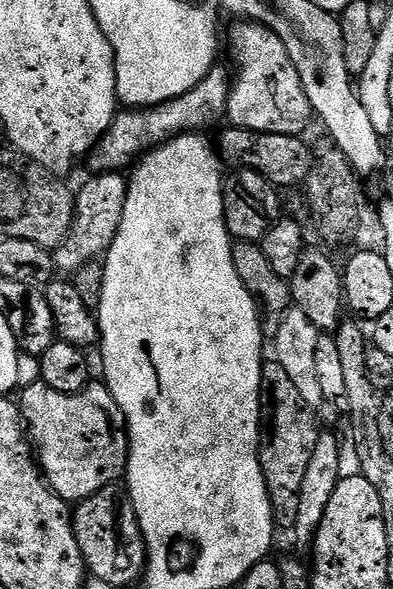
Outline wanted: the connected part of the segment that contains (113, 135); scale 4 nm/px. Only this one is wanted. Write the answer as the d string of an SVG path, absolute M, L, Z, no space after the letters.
M212 66L210 73L192 91L171 99L168 103L159 103L156 107L120 110L111 122L111 130L87 156L85 166L88 167L88 172L126 172L171 139L176 139L179 135L203 133L208 130L206 127L215 127L219 122L224 122L233 90L233 75L219 66Z

